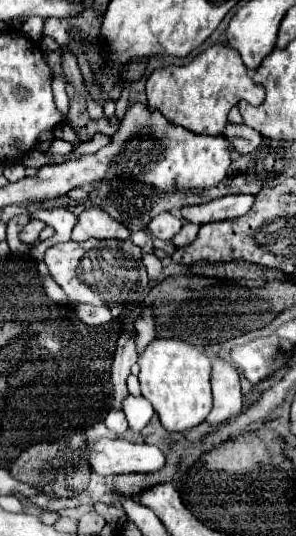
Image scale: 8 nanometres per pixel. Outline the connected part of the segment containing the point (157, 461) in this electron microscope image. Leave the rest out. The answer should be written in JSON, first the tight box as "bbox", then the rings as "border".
{"bbox":[88,438,166,474],"border":[[[102,438],[90,446],[88,460],[94,472],[108,474],[152,474],[160,472],[166,458],[158,446],[134,444],[126,438]]]}

